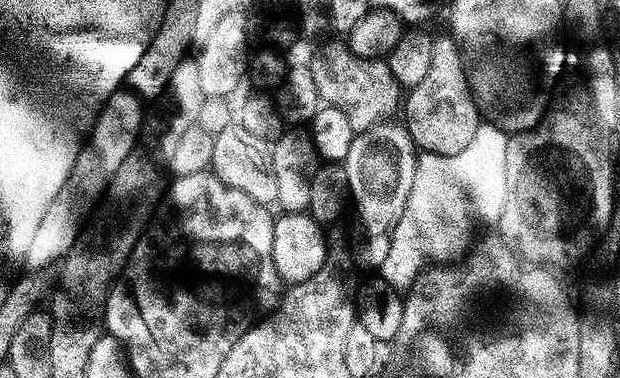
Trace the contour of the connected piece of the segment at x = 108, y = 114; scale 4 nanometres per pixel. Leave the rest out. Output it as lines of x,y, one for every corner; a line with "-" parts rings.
133,91
116,92
104,103
100,115
94,120
94,126
90,129
80,155
76,155
76,163
72,163
72,171
68,175
64,187
60,187
60,195
56,195
56,199
52,199
48,211
44,211
44,216
40,218
40,224
38,224
37,230
34,232
32,243
28,247
28,255
24,262
25,268
30,268
27,270
31,274
41,274
43,272
41,269
46,269
49,265
57,266
62,258
68,255
70,248
79,241
80,234
84,229
82,220
90,212
92,212
91,214
95,212
94,204
98,200
100,202
103,200
106,186
110,184
112,175
116,175
116,170
120,168
120,163
124,163
124,159
128,159
128,155
133,153
139,144
138,132
142,129
142,105
144,105
143,98

